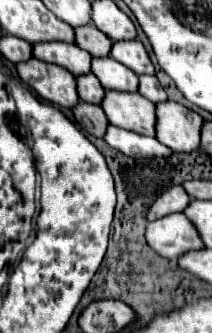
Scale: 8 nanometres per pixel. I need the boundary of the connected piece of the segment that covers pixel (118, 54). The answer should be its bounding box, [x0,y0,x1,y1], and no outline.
[111,41,153,75]

